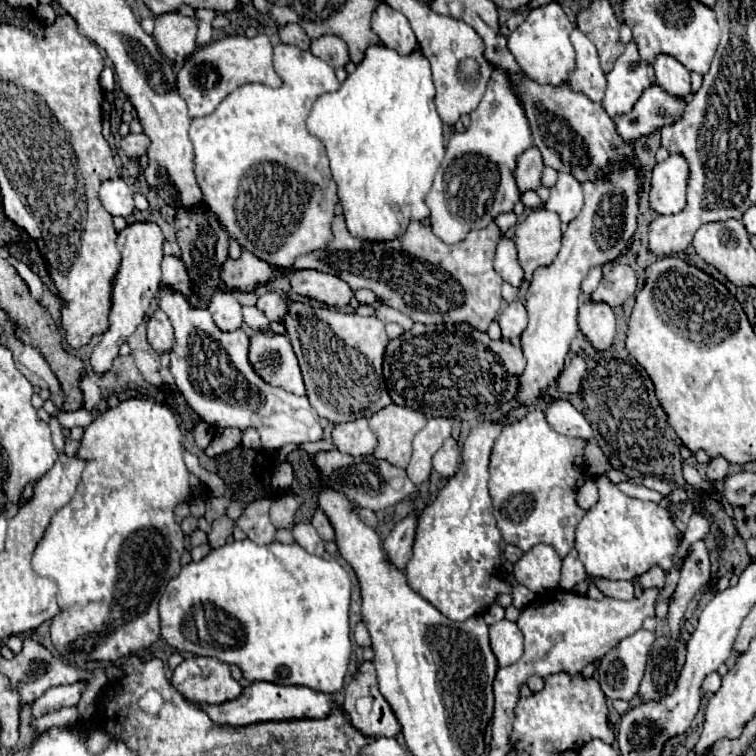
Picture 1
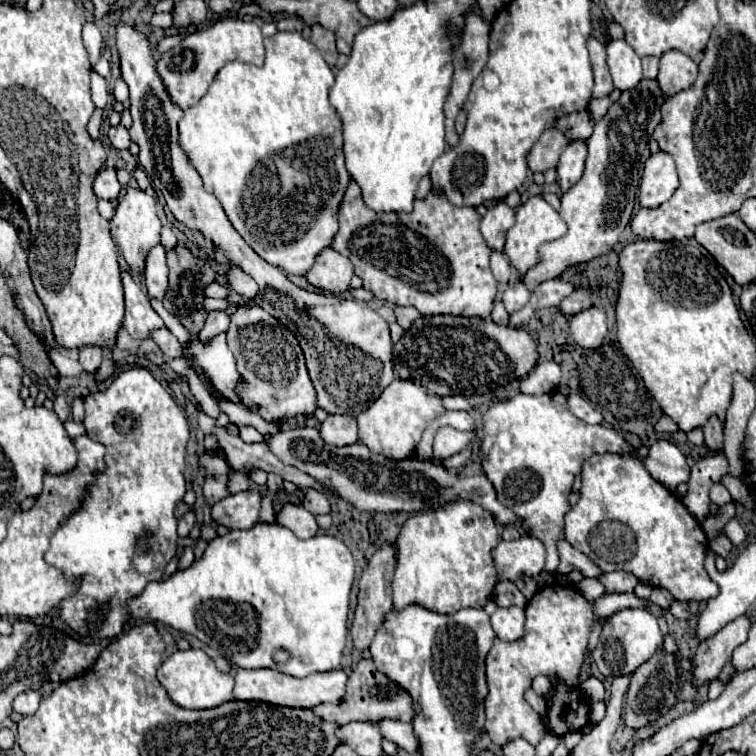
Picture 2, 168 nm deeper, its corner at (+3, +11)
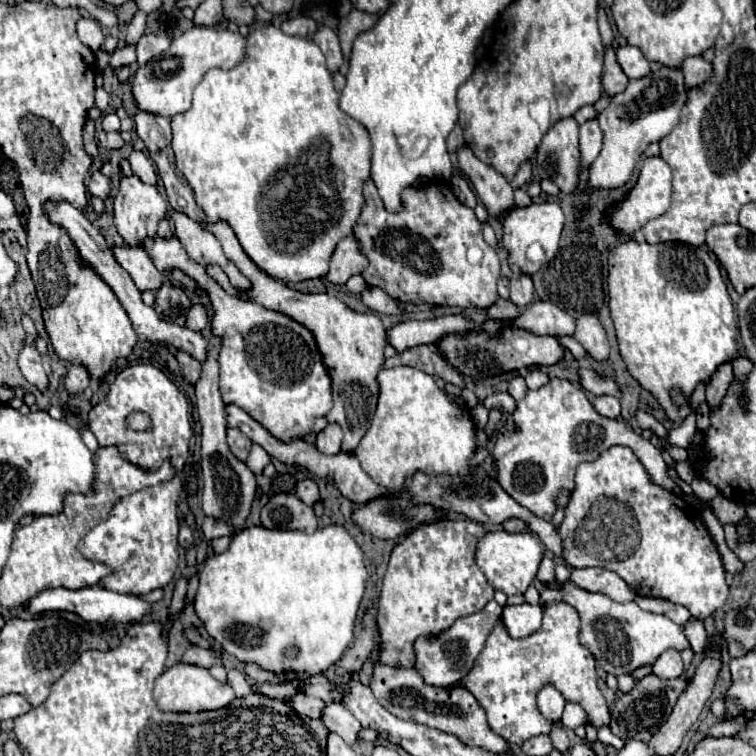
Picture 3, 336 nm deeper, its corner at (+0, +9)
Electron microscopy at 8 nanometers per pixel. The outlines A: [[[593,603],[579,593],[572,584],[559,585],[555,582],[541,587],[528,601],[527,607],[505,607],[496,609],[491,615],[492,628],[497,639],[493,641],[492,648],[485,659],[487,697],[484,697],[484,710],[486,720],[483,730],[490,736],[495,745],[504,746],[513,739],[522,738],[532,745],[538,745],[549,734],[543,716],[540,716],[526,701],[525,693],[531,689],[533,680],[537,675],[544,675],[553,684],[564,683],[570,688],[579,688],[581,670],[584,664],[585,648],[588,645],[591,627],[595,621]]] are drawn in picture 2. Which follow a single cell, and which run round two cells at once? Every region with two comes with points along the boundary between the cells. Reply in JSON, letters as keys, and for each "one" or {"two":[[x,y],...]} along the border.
{"A":{"two":[[526,609],[523,634],[511,641],[497,639]]}}

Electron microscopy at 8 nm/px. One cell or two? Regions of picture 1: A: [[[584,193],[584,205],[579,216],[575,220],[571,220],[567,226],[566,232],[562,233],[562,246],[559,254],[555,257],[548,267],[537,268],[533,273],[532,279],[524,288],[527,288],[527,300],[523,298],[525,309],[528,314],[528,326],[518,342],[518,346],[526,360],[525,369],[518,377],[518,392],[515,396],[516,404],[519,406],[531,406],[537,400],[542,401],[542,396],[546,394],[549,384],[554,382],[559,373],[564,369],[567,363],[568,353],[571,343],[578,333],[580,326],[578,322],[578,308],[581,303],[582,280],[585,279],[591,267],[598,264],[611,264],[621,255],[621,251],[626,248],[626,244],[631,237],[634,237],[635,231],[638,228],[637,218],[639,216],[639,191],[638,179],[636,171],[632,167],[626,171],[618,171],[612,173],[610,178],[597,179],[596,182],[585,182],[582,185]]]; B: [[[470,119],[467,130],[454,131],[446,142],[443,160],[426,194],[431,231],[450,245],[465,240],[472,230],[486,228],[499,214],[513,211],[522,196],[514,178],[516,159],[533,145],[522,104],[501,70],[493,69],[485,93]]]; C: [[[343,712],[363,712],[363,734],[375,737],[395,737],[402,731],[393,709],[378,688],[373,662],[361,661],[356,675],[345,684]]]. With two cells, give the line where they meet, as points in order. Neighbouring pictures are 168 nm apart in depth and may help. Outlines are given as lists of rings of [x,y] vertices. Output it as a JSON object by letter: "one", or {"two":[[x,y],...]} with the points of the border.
{"A":"one","B":"one","C":"one"}

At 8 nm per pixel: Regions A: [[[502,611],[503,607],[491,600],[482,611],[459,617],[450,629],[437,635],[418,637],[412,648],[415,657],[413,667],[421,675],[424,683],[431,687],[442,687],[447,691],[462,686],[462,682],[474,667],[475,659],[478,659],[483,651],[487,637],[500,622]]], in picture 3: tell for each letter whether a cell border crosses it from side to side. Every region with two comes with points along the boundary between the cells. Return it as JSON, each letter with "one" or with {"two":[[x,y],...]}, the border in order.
{"A":"one"}

